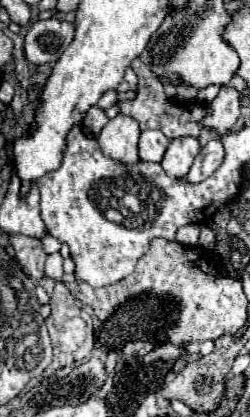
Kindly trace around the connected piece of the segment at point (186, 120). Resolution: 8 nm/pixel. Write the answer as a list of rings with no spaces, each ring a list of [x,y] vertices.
[[[134,59],[130,63],[130,67],[134,69],[134,73],[138,75],[138,93],[136,93],[136,99],[138,103],[116,103],[120,113],[122,115],[128,115],[132,119],[136,119],[140,123],[140,129],[160,129],[168,139],[176,139],[176,137],[182,137],[182,135],[194,135],[198,137],[202,131],[204,131],[204,125],[202,125],[202,117],[206,117],[208,113],[208,107],[202,105],[202,103],[192,103],[192,111],[186,111],[184,105],[178,105],[178,103],[166,103],[166,93],[164,93],[164,87],[162,87],[162,81],[140,61],[140,59]]]

